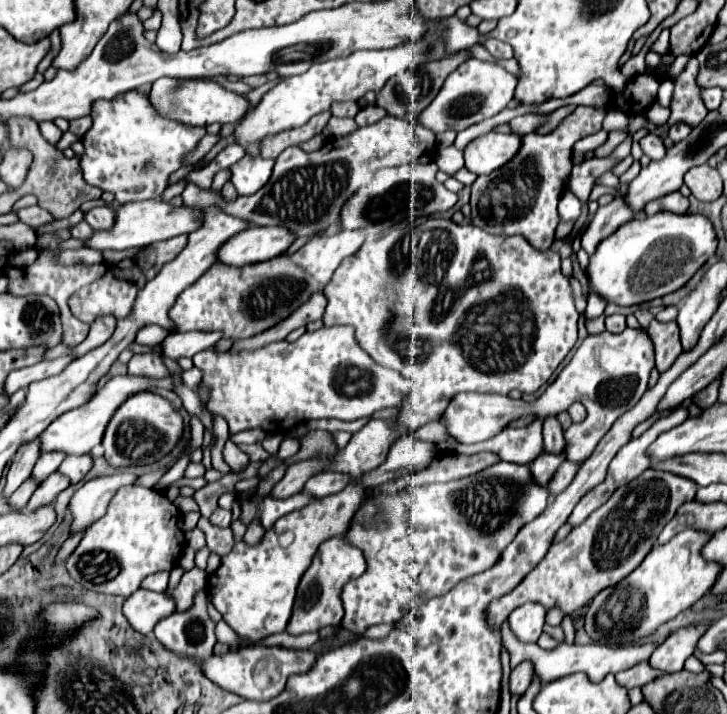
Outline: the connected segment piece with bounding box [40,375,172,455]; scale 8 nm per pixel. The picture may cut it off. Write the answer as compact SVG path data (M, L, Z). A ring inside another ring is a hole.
M132 375L112 377L102 389L96 391L96 395L88 403L64 413L62 417L58 417L58 421L52 421L44 433L40 433L40 455L54 453L54 451L60 451L64 455L88 455L102 441L102 433L110 417L114 415L114 411L122 405L122 401L126 401L132 393L148 391L150 387L172 389L172 377L160 379L160 381L146 379L146 377L132 377Z

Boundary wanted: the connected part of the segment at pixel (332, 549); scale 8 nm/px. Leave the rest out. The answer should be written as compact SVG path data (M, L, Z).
M344 535L330 537L328 541L324 541L312 559L312 565L302 575L302 581L298 585L296 603L294 603L294 613L292 613L292 619L286 631L292 635L300 635L300 633L314 633L328 625L332 627L340 625L344 617L344 605L340 599L342 587L348 581L358 579L364 571L366 571L366 557L362 549L348 545Z

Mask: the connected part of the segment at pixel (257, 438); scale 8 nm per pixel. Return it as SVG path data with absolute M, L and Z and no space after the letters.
M250 429L250 431L242 431L240 435L232 435L230 439L236 443L236 445L242 445L242 443L262 443L262 439L266 437L266 433L262 429Z

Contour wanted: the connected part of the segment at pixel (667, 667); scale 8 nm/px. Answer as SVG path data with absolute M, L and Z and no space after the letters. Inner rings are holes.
M710 625L682 627L674 631L662 645L658 645L650 657L652 667L660 671L682 671L684 661L694 653L698 639L706 633Z

